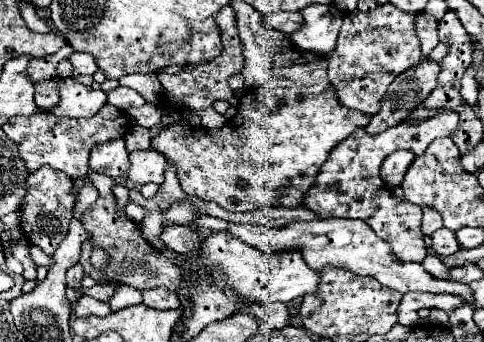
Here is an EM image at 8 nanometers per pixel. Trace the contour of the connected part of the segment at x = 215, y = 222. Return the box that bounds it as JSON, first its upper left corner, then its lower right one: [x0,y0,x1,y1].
[197,216,229,230]

